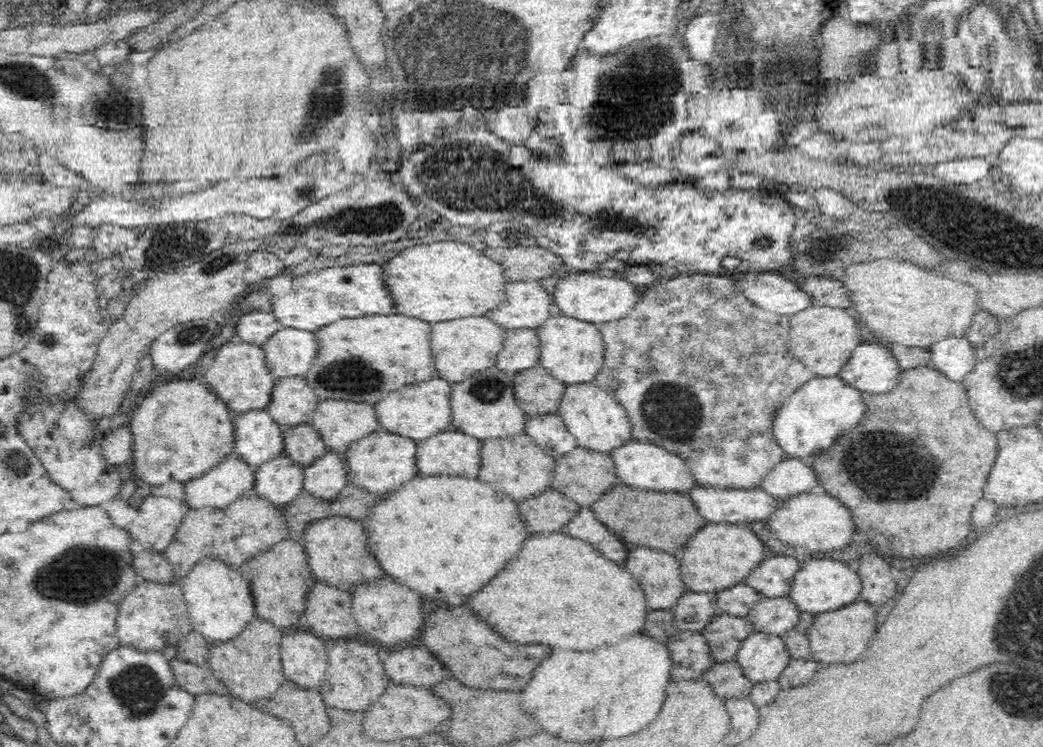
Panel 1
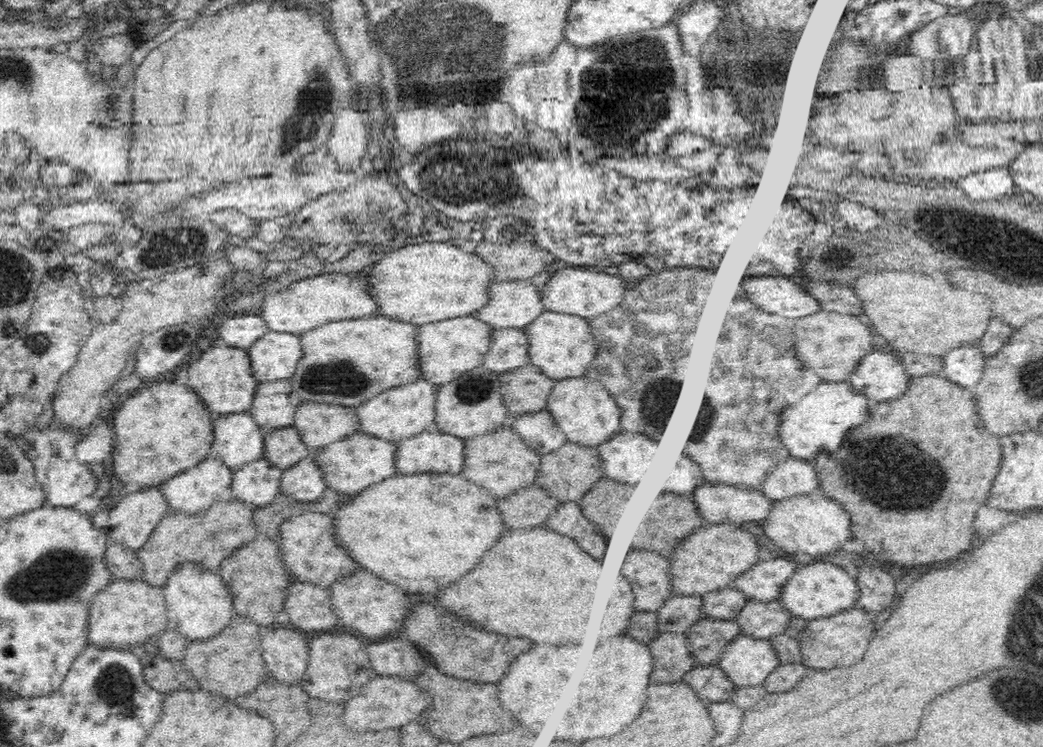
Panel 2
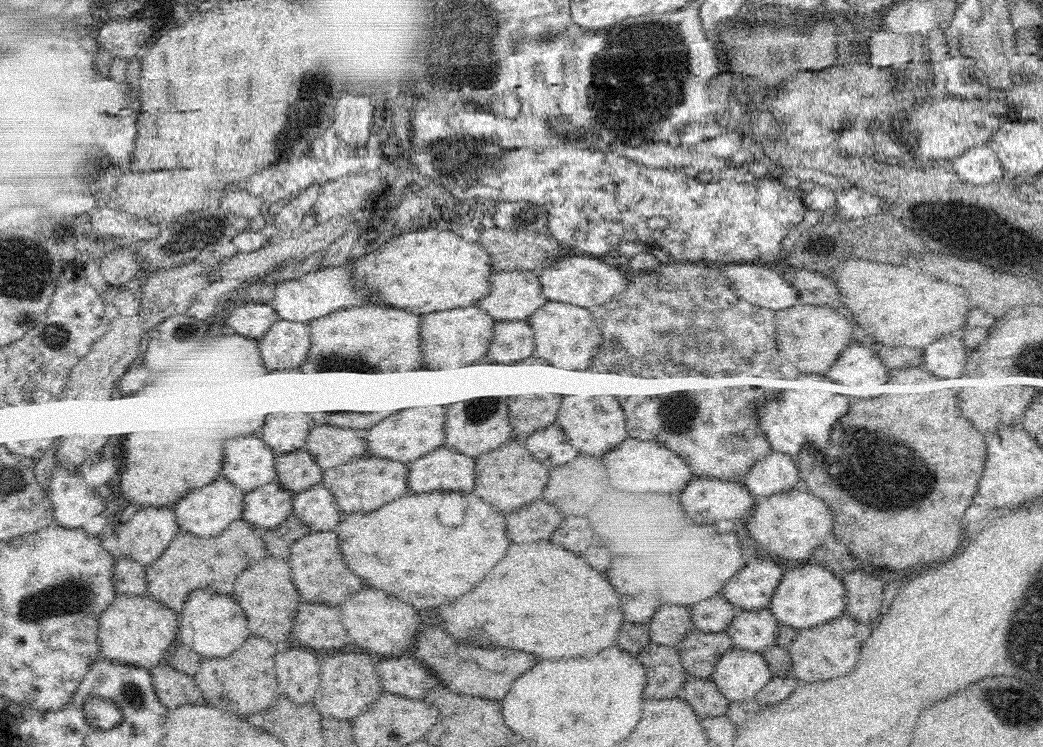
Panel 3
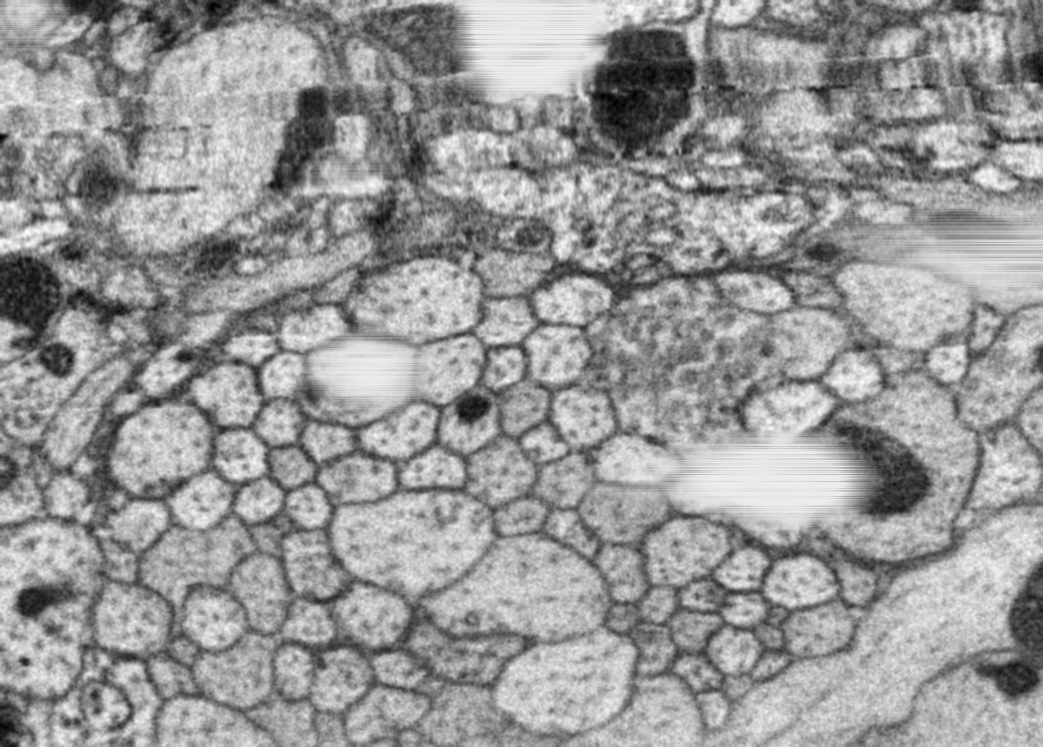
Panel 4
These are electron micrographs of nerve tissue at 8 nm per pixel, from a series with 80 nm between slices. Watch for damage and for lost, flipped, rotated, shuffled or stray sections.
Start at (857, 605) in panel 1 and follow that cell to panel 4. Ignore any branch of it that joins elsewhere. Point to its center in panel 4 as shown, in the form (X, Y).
(822, 631)

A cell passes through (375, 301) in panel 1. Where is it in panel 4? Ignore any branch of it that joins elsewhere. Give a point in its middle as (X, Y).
(300, 331)

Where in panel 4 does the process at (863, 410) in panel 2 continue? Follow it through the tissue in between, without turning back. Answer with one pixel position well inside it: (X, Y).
(777, 418)

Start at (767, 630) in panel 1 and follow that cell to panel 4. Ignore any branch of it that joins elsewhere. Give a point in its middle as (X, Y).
(743, 609)

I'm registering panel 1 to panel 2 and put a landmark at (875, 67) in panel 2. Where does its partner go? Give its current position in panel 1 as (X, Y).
(863, 52)

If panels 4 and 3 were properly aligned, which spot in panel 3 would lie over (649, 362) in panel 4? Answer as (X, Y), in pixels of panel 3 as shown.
(654, 351)

